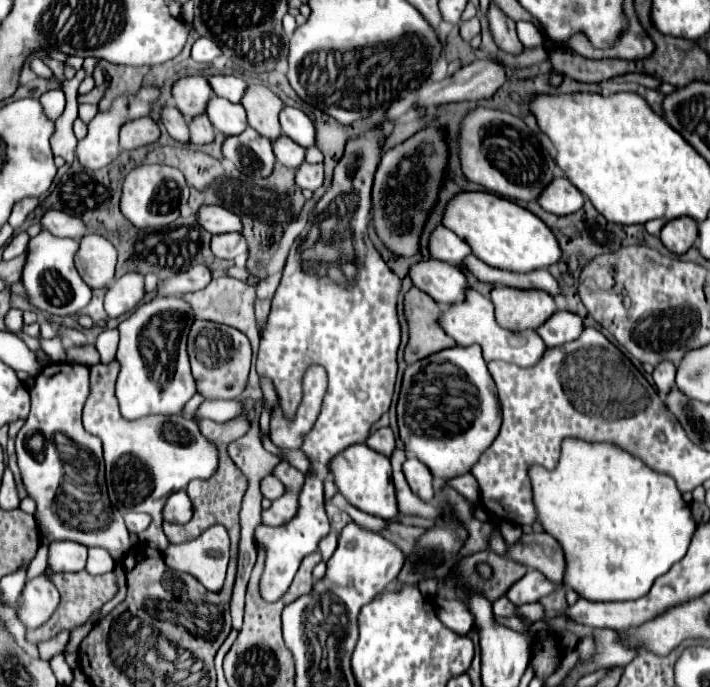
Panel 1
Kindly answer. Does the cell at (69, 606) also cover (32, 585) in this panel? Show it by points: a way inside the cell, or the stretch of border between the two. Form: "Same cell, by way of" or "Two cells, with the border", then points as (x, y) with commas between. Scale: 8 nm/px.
Two cells, with the border (33, 631), (48, 623), (60, 602), (59, 591), (56, 591), (56, 586), (53, 584), (50, 574)

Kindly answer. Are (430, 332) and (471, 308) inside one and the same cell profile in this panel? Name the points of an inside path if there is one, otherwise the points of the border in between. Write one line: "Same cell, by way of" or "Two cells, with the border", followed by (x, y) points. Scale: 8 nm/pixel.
Two cells, with the border (440, 307), (441, 313), (439, 314), (437, 324), (439, 328), (443, 329), (443, 332), (447, 333), (447, 336), (455, 340), (456, 345)

